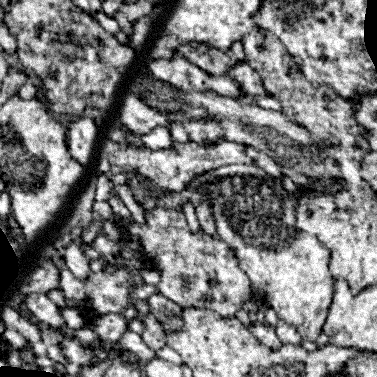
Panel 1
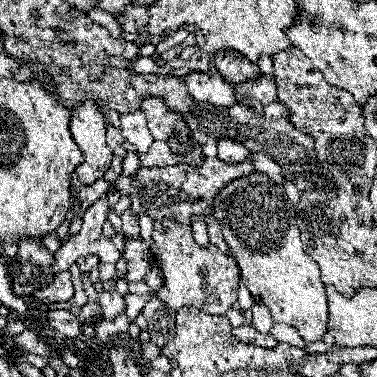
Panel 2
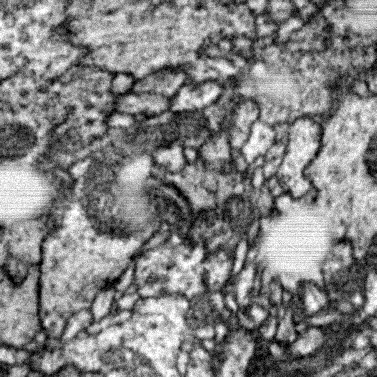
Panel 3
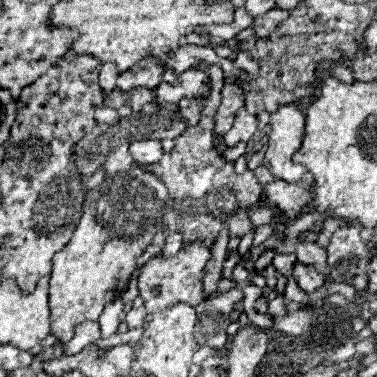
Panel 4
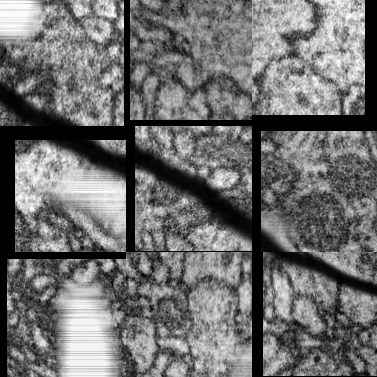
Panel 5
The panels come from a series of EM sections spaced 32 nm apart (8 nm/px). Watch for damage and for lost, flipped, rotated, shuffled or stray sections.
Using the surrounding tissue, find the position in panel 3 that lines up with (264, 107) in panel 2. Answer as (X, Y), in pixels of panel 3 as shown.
(131, 114)

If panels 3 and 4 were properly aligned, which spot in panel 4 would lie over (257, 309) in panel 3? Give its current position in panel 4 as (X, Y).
(247, 286)

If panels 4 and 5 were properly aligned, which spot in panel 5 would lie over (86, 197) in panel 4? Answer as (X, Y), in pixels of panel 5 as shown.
(285, 217)

